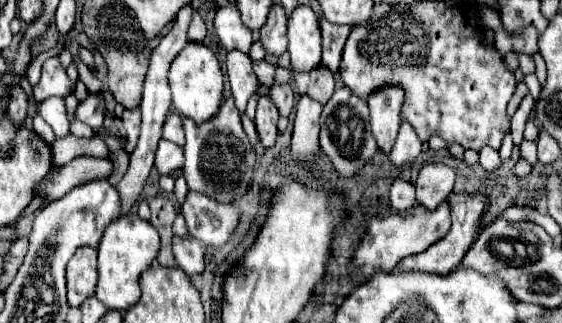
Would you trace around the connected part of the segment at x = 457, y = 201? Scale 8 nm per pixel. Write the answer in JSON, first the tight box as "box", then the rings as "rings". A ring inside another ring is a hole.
{"box":[402,192,490,274],"rings":[[[474,192],[474,194],[452,194],[450,196],[450,212],[452,212],[452,226],[448,230],[448,234],[444,238],[440,238],[436,244],[432,244],[428,250],[424,250],[422,254],[416,256],[408,256],[402,262],[402,268],[406,272],[430,272],[430,274],[448,274],[452,272],[452,268],[458,268],[464,254],[468,252],[468,248],[472,246],[472,240],[476,240],[476,236],[482,230],[482,216],[486,212],[490,204],[490,198],[482,192]]]}

